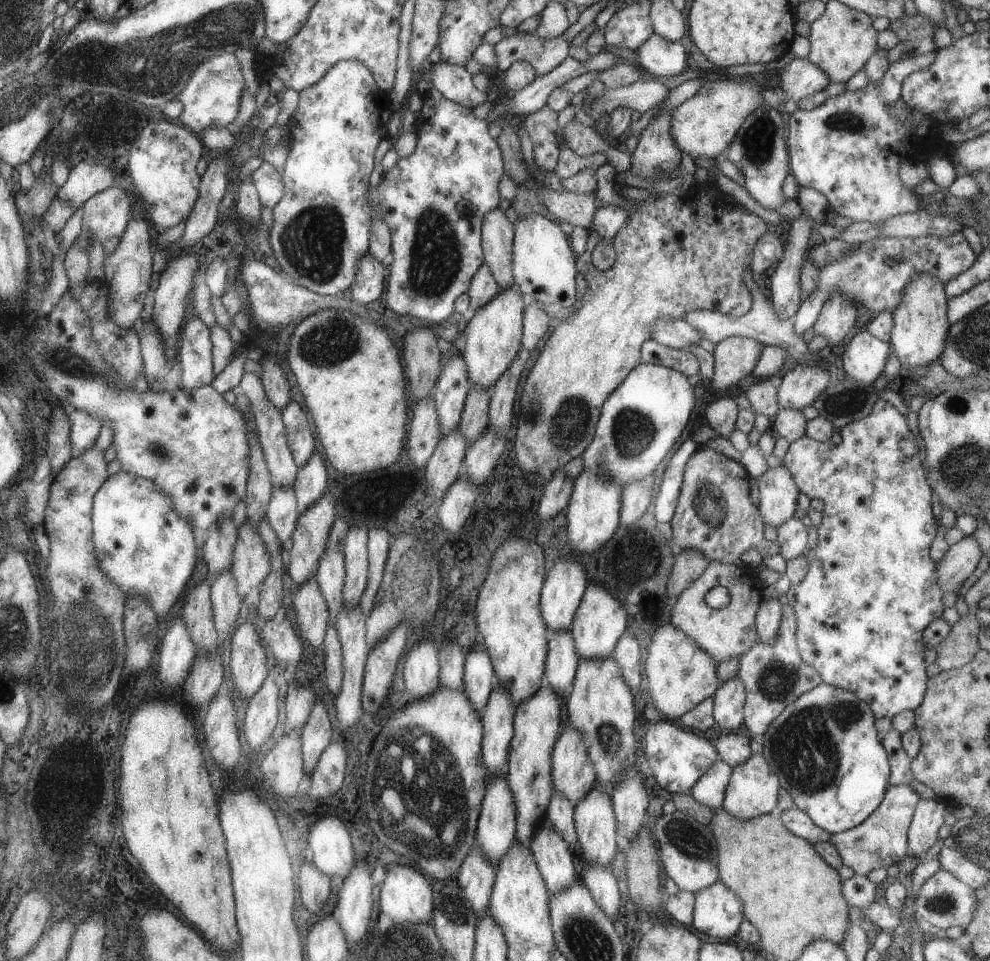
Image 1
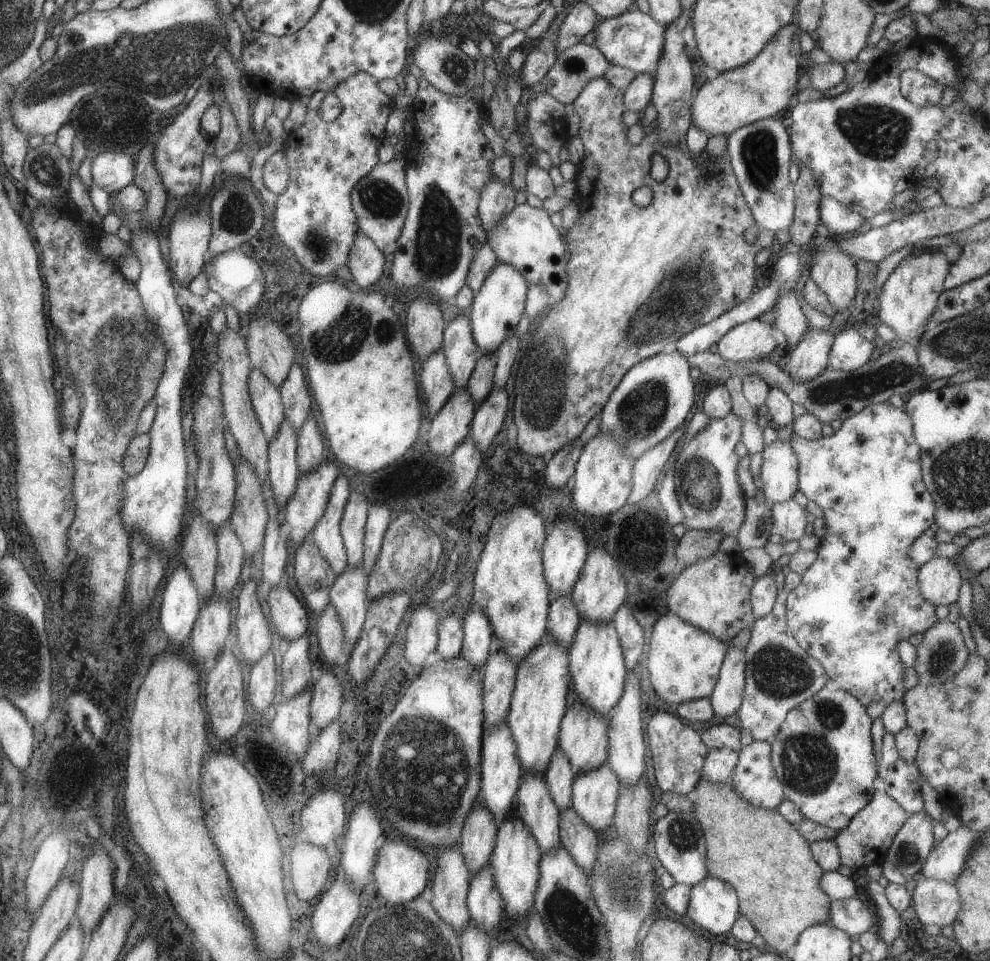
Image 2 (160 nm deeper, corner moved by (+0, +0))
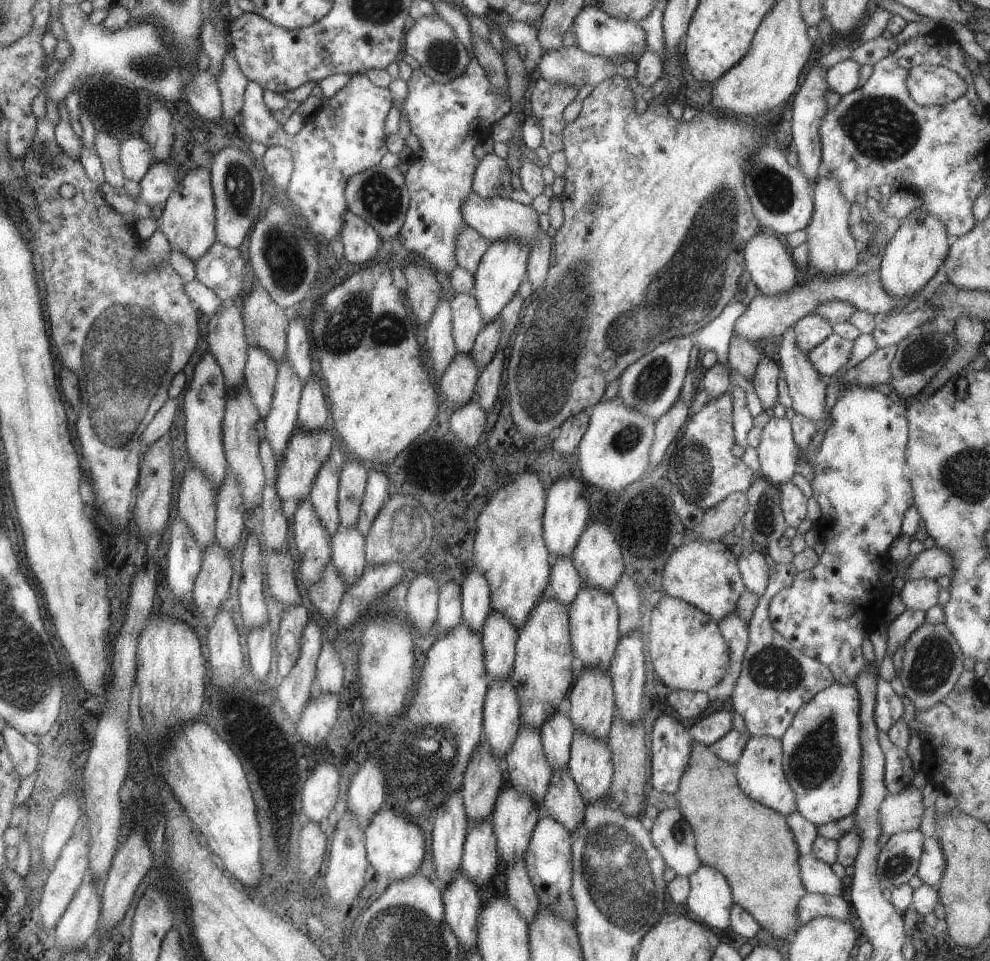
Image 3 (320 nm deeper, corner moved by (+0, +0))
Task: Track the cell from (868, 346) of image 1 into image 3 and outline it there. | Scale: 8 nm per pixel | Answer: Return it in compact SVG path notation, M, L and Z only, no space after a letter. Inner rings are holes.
M831 333L806 354L806 359L813 370L830 377L847 362L852 346L853 341Z

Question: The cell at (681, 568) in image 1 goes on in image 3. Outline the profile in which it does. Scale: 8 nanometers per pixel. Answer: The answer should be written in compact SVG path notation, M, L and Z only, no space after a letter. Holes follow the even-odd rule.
M735 491L729 493L721 502L708 508L702 516L699 526L695 528L699 541L719 540L725 533L732 531L742 520L748 507L746 493Z

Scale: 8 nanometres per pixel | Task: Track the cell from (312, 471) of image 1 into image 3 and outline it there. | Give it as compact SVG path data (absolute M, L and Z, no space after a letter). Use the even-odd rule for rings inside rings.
M315 369L302 384L297 409L297 427L313 430L329 425L329 406L326 391Z

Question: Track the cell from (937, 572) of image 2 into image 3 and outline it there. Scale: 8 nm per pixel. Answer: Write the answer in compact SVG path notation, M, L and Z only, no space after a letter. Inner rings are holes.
M935 579L905 580L898 589L901 602L906 609L924 612L937 605L939 586Z

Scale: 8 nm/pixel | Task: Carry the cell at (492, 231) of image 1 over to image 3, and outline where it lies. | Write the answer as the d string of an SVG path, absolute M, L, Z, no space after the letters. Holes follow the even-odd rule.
M493 151L482 156L475 167L472 189L483 198L492 196L508 197L512 191L509 184L510 168L505 159L496 156Z

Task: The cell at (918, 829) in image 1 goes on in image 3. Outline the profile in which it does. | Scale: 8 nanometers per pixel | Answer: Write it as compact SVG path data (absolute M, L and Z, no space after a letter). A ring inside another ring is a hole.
M919 829L897 833L880 848L874 875L881 891L906 883L916 874L924 838Z

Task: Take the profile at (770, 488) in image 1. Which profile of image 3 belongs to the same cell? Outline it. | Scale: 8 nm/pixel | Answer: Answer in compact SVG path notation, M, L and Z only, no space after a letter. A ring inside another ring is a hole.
M770 414L755 449L760 464L759 474L772 485L781 486L795 473L799 447L793 440L791 423L786 417Z

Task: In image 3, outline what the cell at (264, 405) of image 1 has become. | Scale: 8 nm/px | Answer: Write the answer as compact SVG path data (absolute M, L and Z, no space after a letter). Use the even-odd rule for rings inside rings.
M248 344L242 374L261 420L269 410L275 373L276 362L271 360L271 356L262 348Z

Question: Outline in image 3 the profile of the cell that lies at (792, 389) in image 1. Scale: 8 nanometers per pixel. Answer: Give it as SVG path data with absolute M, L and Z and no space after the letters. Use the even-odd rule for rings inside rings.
M815 312L804 314L792 326L797 348L806 356L816 344L832 333L832 325L826 318Z

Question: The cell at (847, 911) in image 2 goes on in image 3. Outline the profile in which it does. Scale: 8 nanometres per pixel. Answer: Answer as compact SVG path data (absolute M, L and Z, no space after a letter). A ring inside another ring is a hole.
M805 893L799 900L796 906L796 919L798 926L803 923L808 923L817 917L830 916L840 921L849 921L849 912L852 911L849 901L845 895L827 896L819 893Z

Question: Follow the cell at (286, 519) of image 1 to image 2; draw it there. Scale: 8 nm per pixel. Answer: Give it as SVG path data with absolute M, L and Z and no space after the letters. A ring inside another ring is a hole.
M284 419L279 423L275 436L268 442L268 469L267 478L274 494L274 501L278 508L283 510L284 504L292 497L296 480L300 470L296 463L296 434L291 423Z

